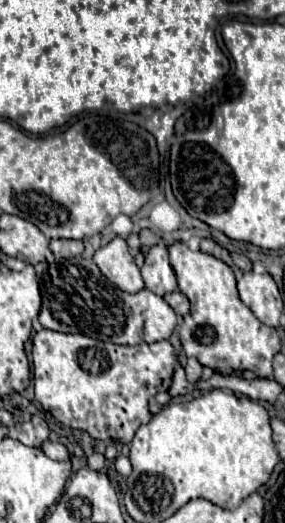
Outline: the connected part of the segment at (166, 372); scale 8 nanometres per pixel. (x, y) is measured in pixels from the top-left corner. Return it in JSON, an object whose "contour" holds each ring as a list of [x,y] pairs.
{"contour":[[[41,329],[33,335],[33,383],[35,399],[49,411],[57,421],[73,429],[87,431],[93,439],[115,439],[121,443],[131,443],[139,425],[151,419],[147,403],[159,391],[167,391],[175,369],[179,367],[177,351],[169,341],[141,343],[135,347],[115,345],[91,339],[87,335],[59,333],[51,329]]]}

